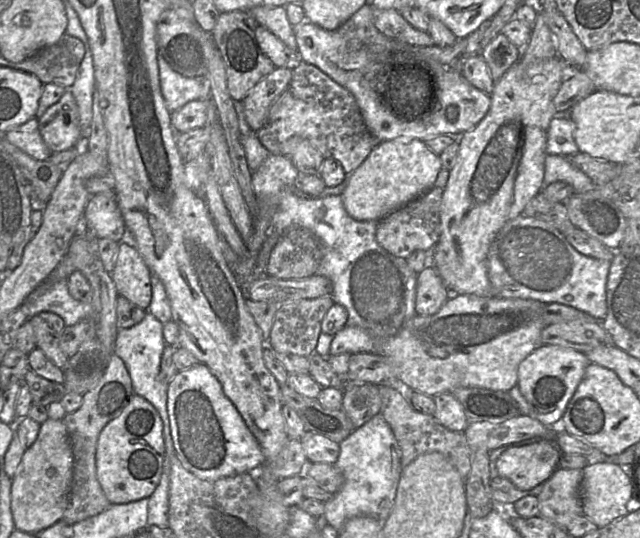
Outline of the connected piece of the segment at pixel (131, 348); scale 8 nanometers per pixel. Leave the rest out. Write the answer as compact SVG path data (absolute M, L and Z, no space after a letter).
M147 310L146 315L141 322L129 328L119 329L115 341L114 354L124 362L131 378L134 394L144 397L155 407L162 422L168 423L169 437L171 437L167 412L168 384L165 384L158 379L161 358L166 346L162 330L163 324Z

